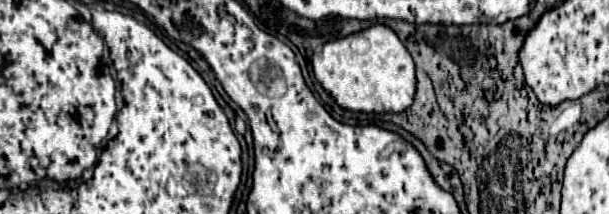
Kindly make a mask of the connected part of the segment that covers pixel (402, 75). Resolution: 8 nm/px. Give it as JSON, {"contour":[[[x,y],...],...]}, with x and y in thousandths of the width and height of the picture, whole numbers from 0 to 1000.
{"contour":[[[616,107],[589,154],[540,192],[511,276],[517,369],[530,416],[573,519],[629,528],[629,519],[662,519],[675,500],[681,453],[681,304],[655,192],[649,145],[635,117]]]}

